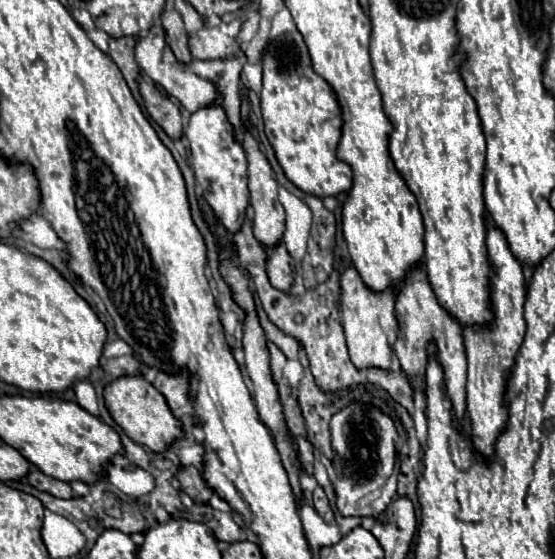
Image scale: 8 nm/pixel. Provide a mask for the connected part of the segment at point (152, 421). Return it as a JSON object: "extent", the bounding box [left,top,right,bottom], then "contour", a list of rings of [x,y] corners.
{"extent":[105,377,183,453],"contour":[[[121,377],[105,387],[105,403],[115,419],[117,425],[123,427],[123,431],[139,445],[149,447],[155,453],[163,453],[171,447],[171,443],[179,437],[183,437],[183,427],[175,415],[171,415],[171,409],[167,407],[167,401],[163,395],[147,383],[143,377]]]}

